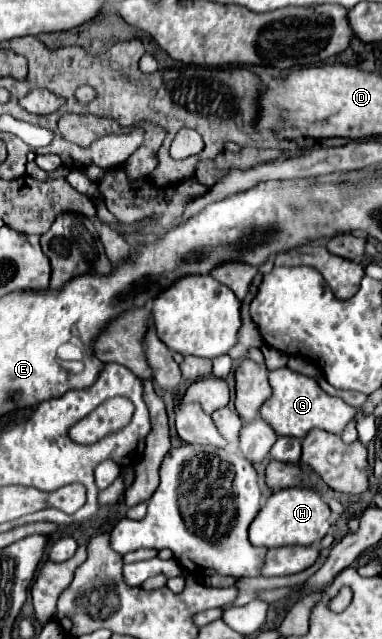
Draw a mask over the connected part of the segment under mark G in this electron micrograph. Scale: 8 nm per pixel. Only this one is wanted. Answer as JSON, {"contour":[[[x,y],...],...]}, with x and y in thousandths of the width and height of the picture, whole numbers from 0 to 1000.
{"contour":[[[728,576],[702,585],[707,604],[717,610],[712,623],[696,626],[681,638],[681,651],[717,670],[728,682],[770,682],[796,685],[817,670],[838,670],[869,679],[895,679],[901,667],[921,657],[927,638],[916,638],[901,626],[859,620],[817,592],[764,582],[759,576]]]}

